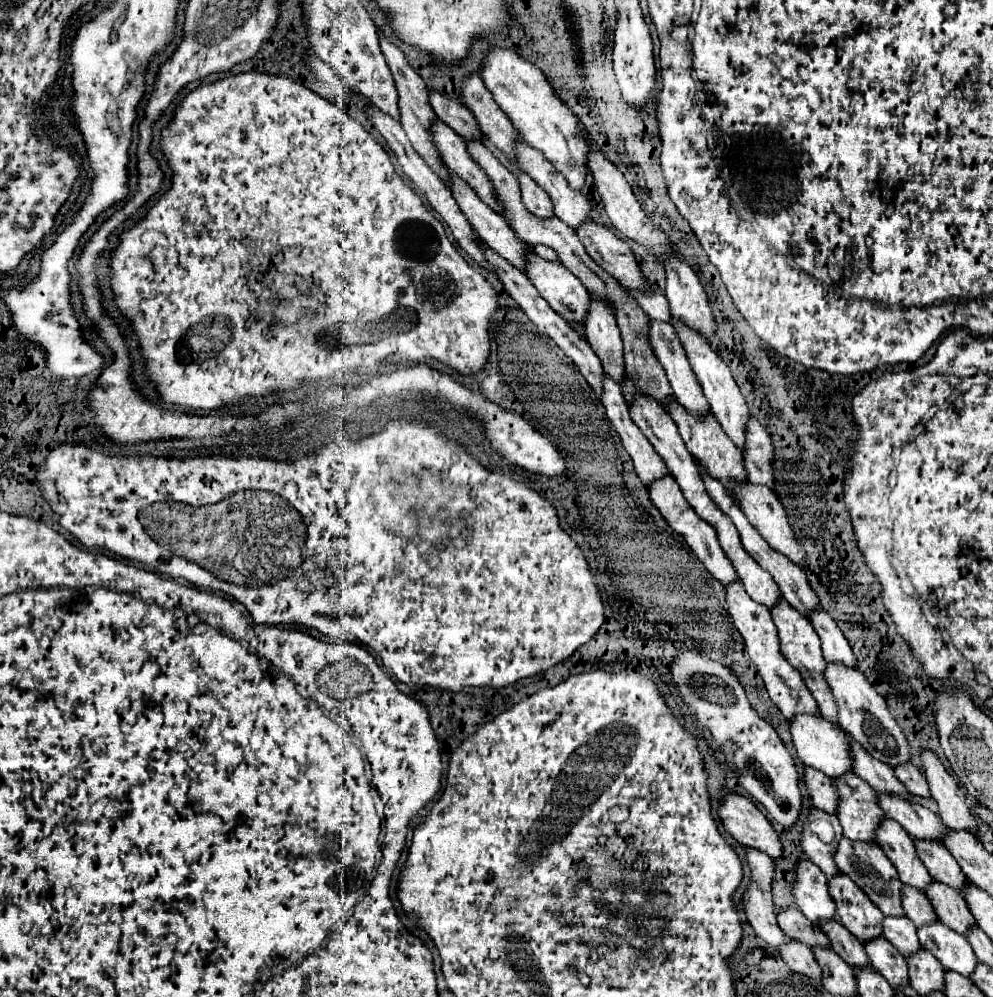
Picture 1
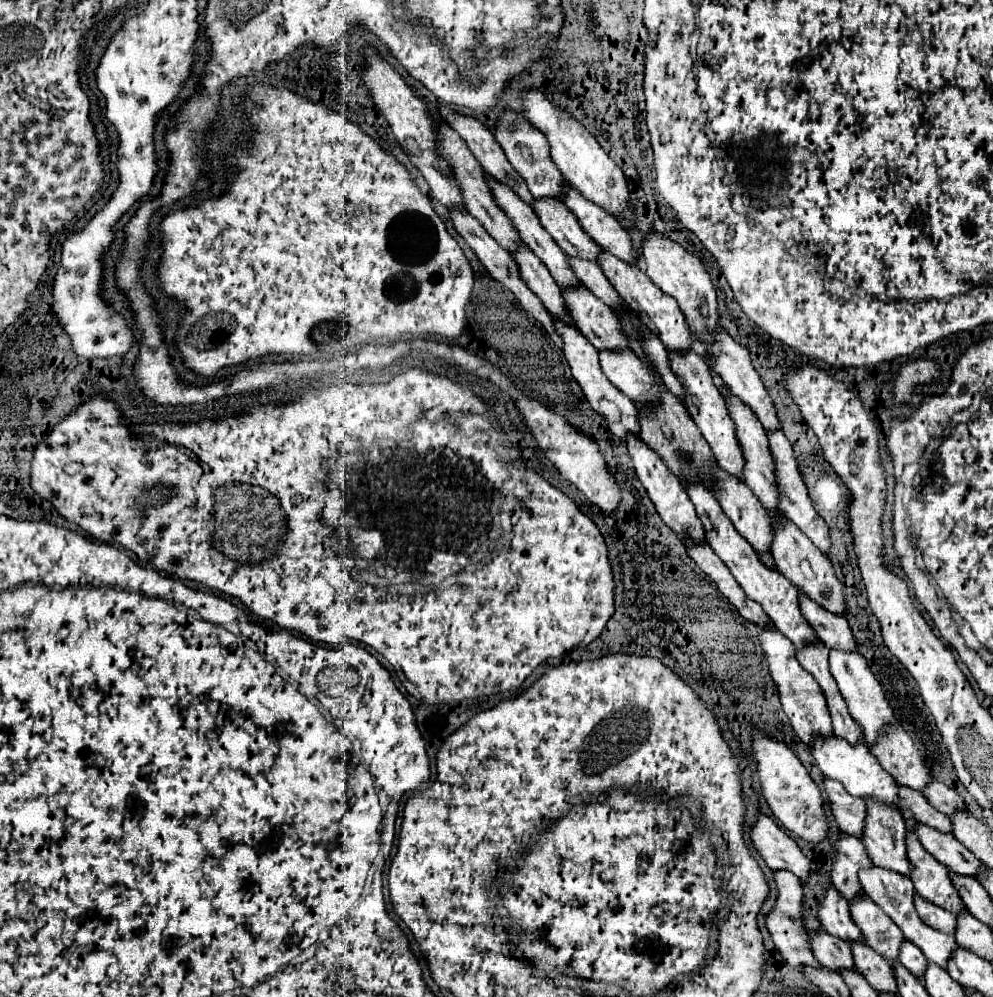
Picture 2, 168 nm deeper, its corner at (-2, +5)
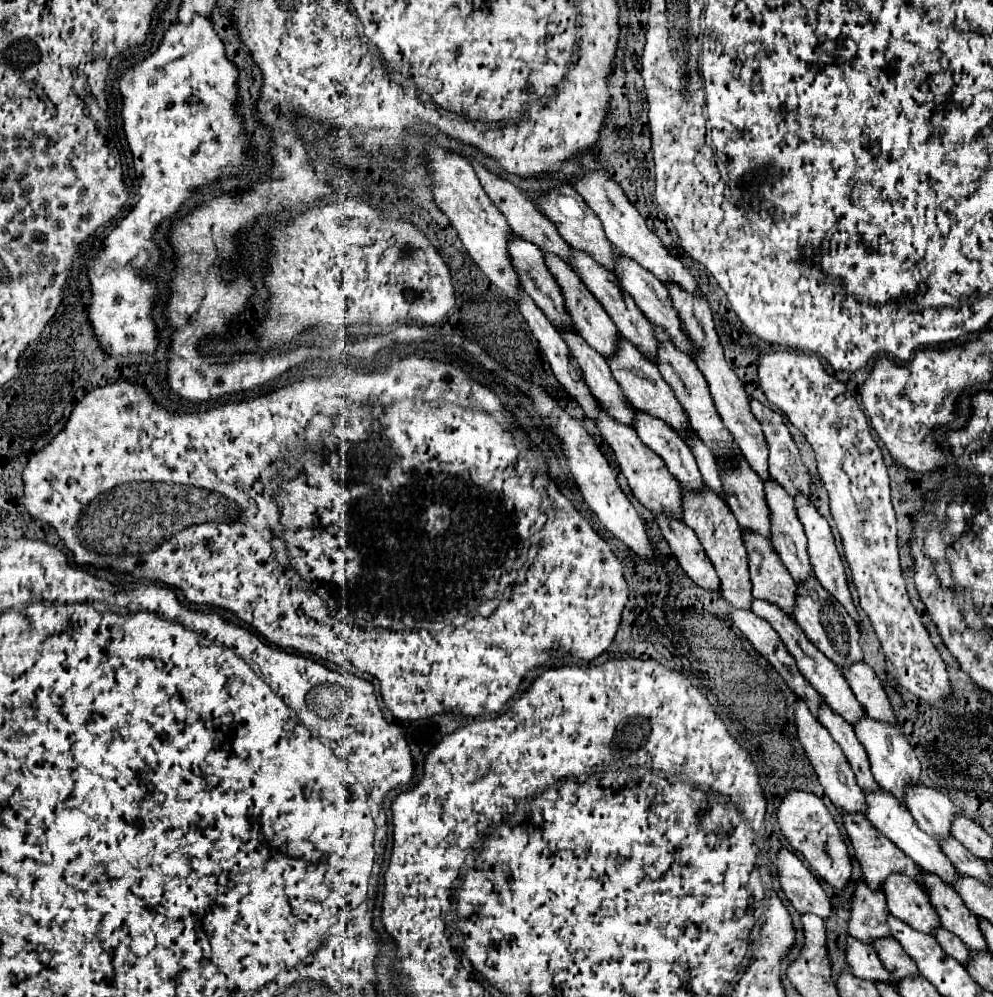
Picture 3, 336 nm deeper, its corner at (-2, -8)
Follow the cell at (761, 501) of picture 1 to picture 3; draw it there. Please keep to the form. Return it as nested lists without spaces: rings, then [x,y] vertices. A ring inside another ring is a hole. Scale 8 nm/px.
[[[814,576],[808,578],[806,584],[802,584],[798,588],[796,622],[798,622],[798,626],[802,626],[804,634],[810,638],[810,642],[814,642],[814,646],[828,660],[832,660],[840,670],[848,670],[852,664],[864,660],[864,654],[862,654],[862,648],[860,648],[860,642],[858,642],[860,640],[858,626],[846,614],[846,610],[842,610],[842,606],[838,606],[838,600],[830,598],[830,594],[826,594],[826,590],[822,590],[820,582]],[[834,608],[838,608],[838,610],[834,610]]]

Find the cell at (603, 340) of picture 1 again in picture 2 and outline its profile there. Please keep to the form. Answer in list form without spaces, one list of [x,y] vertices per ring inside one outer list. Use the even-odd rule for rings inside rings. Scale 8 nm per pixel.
[[[602,349],[598,353],[604,375],[634,403],[658,401],[658,387],[654,385],[650,371],[646,369],[646,365],[642,365],[638,357],[634,357],[630,349]]]

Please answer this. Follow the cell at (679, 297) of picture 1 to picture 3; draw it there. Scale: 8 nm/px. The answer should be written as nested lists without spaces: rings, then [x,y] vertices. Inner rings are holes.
[[[752,400],[752,406],[754,410],[754,416],[758,418],[764,434],[766,434],[766,442],[768,442],[768,450],[770,450],[770,476],[794,498],[798,494],[804,494],[808,500],[812,500],[812,492],[810,492],[810,472],[806,470],[806,466],[802,464],[800,460],[800,454],[798,454],[798,448],[782,420],[782,416],[774,410],[770,410],[768,406],[760,404],[758,400]]]

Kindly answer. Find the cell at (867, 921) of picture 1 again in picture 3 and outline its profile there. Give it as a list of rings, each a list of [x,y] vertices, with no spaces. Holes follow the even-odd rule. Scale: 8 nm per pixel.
[[[886,938],[886,940],[878,940],[874,942],[874,948],[878,952],[878,956],[882,958],[882,964],[886,966],[886,970],[890,970],[894,974],[894,978],[908,978],[908,976],[920,976],[916,962],[904,952],[904,948],[900,946],[898,940],[894,938]]]

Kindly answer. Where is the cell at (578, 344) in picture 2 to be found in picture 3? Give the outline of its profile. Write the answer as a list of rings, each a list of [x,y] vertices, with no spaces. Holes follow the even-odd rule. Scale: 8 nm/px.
[[[600,408],[600,418],[596,424],[598,424],[604,440],[608,442],[608,446],[614,450],[616,460],[620,464],[620,470],[626,476],[634,498],[646,510],[650,510],[654,516],[664,514],[664,516],[682,520],[682,498],[684,498],[684,494],[682,494],[682,488],[678,486],[678,480],[666,470],[666,464],[662,462],[662,458],[658,458],[648,446],[644,446],[642,440],[638,438],[638,434],[630,426],[622,426],[622,424],[614,422],[608,416],[608,412],[602,408]]]

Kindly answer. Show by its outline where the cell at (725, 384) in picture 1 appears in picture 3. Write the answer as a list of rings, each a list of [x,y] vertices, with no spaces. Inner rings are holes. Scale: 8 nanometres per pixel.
[[[772,478],[764,484],[766,490],[766,502],[770,506],[770,520],[772,520],[772,546],[776,548],[776,552],[780,554],[784,566],[788,568],[790,576],[794,578],[794,582],[800,586],[802,582],[806,582],[814,572],[812,572],[812,564],[810,564],[810,556],[806,550],[806,536],[804,536],[804,526],[796,514],[796,506],[794,500],[786,494],[786,490],[782,490],[782,486],[778,486],[778,482],[774,482]]]

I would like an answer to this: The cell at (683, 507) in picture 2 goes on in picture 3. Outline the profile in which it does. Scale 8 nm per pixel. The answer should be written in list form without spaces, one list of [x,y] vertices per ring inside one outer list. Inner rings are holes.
[[[656,518],[656,522],[686,576],[700,588],[716,592],[720,586],[718,574],[714,574],[714,566],[706,562],[706,554],[702,554],[702,544],[694,530],[684,522],[674,522],[674,518]]]

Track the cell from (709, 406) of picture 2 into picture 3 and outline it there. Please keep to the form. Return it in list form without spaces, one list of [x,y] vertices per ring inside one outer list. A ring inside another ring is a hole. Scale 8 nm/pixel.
[[[738,462],[738,466],[742,466],[742,472],[738,474],[726,476],[720,472],[728,506],[742,528],[770,540],[770,508],[766,506],[764,484],[758,474],[750,470],[748,462]]]

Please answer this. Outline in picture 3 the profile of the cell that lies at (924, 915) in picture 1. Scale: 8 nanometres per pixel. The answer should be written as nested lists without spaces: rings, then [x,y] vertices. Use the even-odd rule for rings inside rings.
[[[942,928],[942,930],[938,930],[938,934],[934,934],[934,938],[940,942],[944,952],[948,956],[952,956],[954,960],[958,960],[962,966],[966,966],[970,962],[970,952],[966,950],[966,944],[956,934],[950,934],[948,930]]]

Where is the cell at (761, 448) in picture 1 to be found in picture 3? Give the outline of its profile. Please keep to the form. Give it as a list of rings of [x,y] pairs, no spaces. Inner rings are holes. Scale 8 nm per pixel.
[[[804,496],[796,498],[796,510],[798,510],[798,518],[800,518],[800,522],[804,524],[804,530],[806,530],[808,554],[810,554],[810,562],[814,566],[814,574],[816,574],[818,582],[822,584],[822,588],[828,594],[832,594],[846,608],[846,612],[852,616],[852,620],[860,626],[860,616],[856,612],[856,606],[852,604],[852,596],[850,596],[850,590],[848,590],[848,580],[846,580],[846,574],[844,574],[844,566],[842,566],[842,560],[840,560],[840,554],[838,554],[838,548],[836,548],[836,542],[834,542],[834,536],[832,536],[832,530],[830,530],[828,522],[816,512],[816,508]]]

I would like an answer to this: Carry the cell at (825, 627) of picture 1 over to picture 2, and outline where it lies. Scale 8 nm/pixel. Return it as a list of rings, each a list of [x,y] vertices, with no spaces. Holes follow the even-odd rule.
[[[830,649],[830,673],[832,677],[836,679],[838,683],[838,689],[842,693],[842,697],[846,699],[846,705],[848,705],[848,711],[850,715],[860,723],[860,727],[864,729],[864,735],[866,735],[866,741],[868,743],[874,743],[878,733],[890,725],[890,723],[896,723],[896,715],[894,711],[890,709],[886,697],[884,697],[884,691],[880,687],[880,683],[876,681],[876,677],[872,675],[866,659],[858,653],[858,651],[844,651],[844,649]]]

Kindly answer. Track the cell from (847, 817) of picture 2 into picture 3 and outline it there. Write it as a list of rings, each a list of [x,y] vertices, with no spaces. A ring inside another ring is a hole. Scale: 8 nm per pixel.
[[[842,812],[842,820],[844,820],[844,828],[848,832],[848,838],[852,842],[852,848],[856,852],[856,858],[862,866],[864,880],[872,890],[880,890],[890,874],[906,874],[908,878],[914,878],[914,882],[918,882],[922,886],[918,866],[914,866],[914,862],[910,862],[910,858],[906,858],[906,854],[902,854],[902,850],[898,850],[878,828],[874,828],[874,824],[868,822],[868,818],[864,814],[844,814]]]

